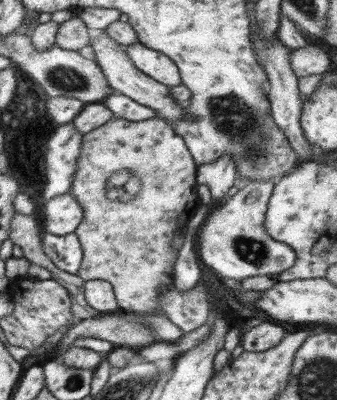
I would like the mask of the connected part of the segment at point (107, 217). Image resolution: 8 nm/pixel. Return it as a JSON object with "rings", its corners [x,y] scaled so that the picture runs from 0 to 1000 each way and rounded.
{"rings":[[[469,293],[433,298],[427,303],[386,303],[383,298],[344,295],[291,318],[279,328],[258,333],[246,348],[246,383],[234,393],[234,425],[223,438],[223,455],[214,463],[214,490],[243,510],[252,523],[252,545],[240,565],[223,580],[246,613],[246,655],[234,673],[234,693],[258,703],[306,698],[323,703],[341,723],[356,778],[401,780],[404,785],[466,785],[475,783],[478,738],[513,713],[519,698],[516,663],[525,658],[528,628],[510,618],[516,608],[516,583],[528,578],[534,558],[555,558],[591,518],[593,488],[588,488],[585,433],[588,413],[579,405],[573,383],[561,375],[549,348],[528,338],[522,318],[504,303]]]}

